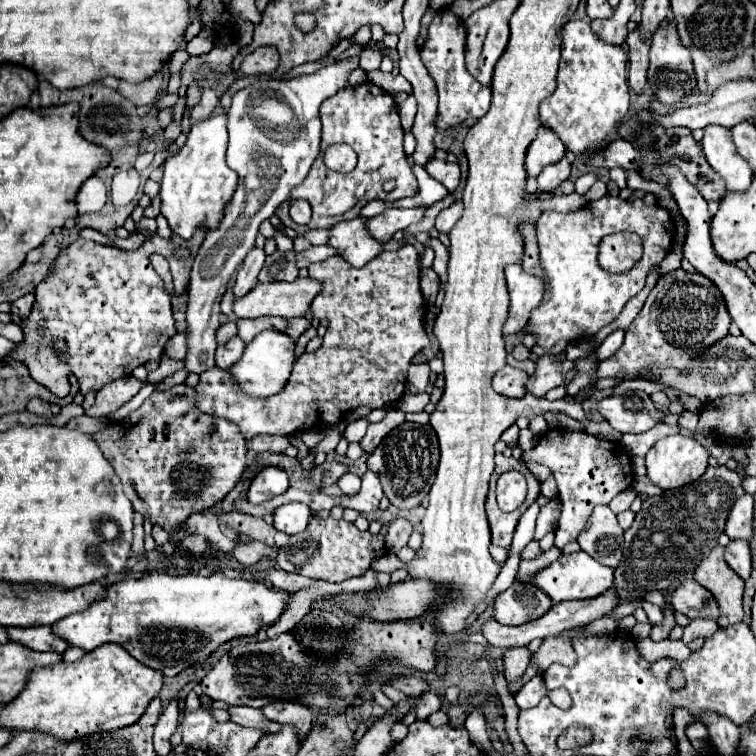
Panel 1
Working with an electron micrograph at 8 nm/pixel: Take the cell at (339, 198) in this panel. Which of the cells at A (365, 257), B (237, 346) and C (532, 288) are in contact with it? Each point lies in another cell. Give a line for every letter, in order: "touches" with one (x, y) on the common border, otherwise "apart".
A: touches (343, 220)
B: apart
C: apart

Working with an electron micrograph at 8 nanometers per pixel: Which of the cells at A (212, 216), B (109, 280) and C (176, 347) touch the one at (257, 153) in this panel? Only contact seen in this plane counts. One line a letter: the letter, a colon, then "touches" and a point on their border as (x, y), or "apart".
A: touches (229, 168)
B: touches (200, 246)
C: touches (186, 345)

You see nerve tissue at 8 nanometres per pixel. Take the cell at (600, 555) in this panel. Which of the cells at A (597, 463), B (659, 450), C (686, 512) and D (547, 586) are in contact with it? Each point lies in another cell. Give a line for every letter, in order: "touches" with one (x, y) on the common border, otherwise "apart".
A: touches (589, 517)
B: apart
C: touches (621, 549)
D: touches (595, 559)

